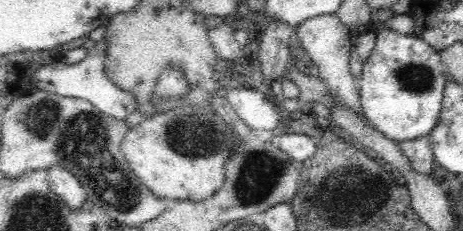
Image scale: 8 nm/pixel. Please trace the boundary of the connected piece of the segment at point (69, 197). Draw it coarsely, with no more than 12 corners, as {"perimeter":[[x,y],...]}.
{"perimeter":[[63,167],[48,171],[51,190],[71,209],[88,200],[83,186]]}

